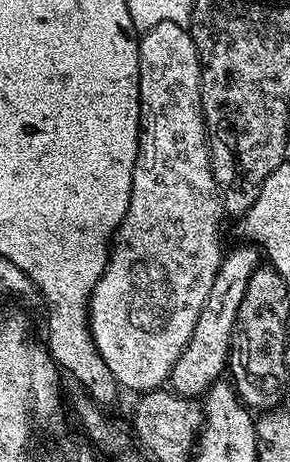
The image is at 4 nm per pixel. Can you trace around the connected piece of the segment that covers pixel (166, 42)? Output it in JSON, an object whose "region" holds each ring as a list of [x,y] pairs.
{"region":[[[169,21],[158,23],[158,27],[143,30],[140,37],[140,146],[134,163],[130,207],[122,223],[116,228],[116,235],[110,242],[106,271],[102,271],[102,279],[98,279],[92,292],[92,300],[88,303],[88,322],[92,328],[92,338],[98,347],[98,355],[102,355],[106,367],[110,367],[116,384],[125,390],[133,389],[133,394],[139,395],[150,389],[161,388],[171,378],[174,363],[178,363],[178,359],[186,351],[190,335],[194,335],[194,326],[198,324],[198,315],[202,315],[202,303],[206,303],[210,286],[214,283],[214,275],[218,275],[222,256],[220,217],[222,218],[222,202],[212,174],[212,156],[208,153],[208,128],[204,126],[204,112],[200,102],[200,56],[194,47],[192,34],[185,26]]]}

